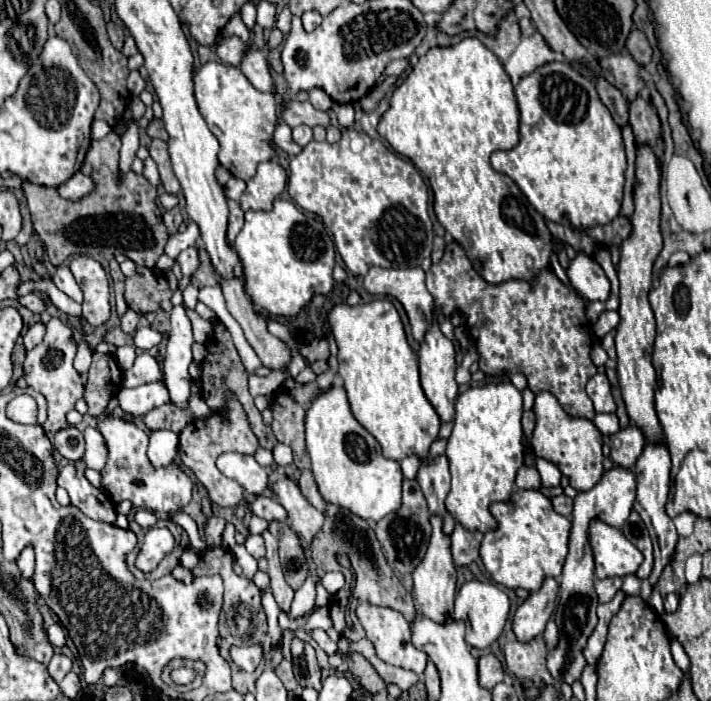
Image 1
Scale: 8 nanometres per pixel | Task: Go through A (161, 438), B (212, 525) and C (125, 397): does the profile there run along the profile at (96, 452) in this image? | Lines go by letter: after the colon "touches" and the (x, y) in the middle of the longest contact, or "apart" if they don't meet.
A: apart
B: apart
C: apart

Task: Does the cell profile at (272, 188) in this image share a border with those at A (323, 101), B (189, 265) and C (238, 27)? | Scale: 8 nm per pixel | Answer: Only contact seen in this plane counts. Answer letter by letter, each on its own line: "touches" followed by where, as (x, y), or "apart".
A: apart
B: apart
C: apart

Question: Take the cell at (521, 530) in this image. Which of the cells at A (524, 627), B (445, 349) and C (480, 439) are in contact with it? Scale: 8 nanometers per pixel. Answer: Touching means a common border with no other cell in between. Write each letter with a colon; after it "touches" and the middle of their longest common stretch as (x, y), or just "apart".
A: touches (542, 582)
B: apart
C: touches (492, 514)

